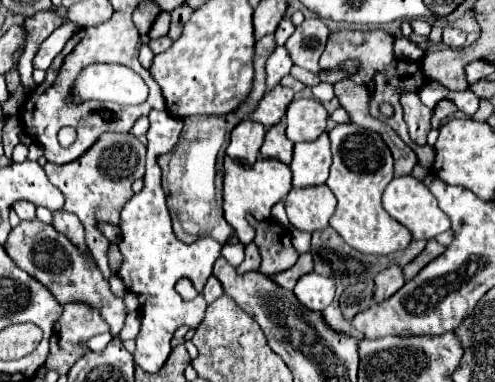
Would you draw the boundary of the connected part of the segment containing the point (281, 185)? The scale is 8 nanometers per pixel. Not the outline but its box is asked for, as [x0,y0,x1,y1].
[224,156,292,244]

